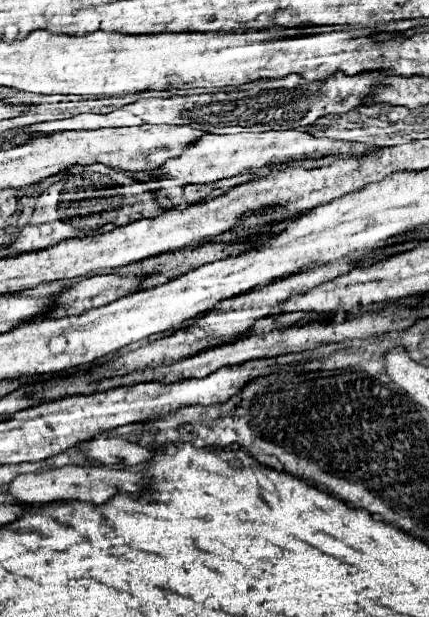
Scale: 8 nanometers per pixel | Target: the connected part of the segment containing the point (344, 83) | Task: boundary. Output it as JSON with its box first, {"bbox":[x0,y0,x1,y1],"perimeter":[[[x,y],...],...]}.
{"bbox":[27,73,383,133],"perimeter":[[[335,73],[327,81],[307,83],[299,79],[295,87],[295,75],[275,79],[273,85],[269,81],[259,81],[255,87],[247,91],[233,91],[233,93],[203,93],[203,95],[189,95],[189,97],[169,97],[169,99],[139,99],[131,105],[115,109],[107,115],[83,113],[61,121],[49,121],[31,125],[27,129],[39,133],[51,131],[83,131],[83,129],[101,129],[101,127],[131,127],[131,125],[145,125],[145,123],[167,123],[167,125],[193,125],[193,127],[223,127],[223,125],[289,125],[287,129],[305,129],[307,125],[315,123],[323,115],[331,113],[347,113],[359,105],[379,81],[383,73],[359,73],[359,75],[343,75]]]}

